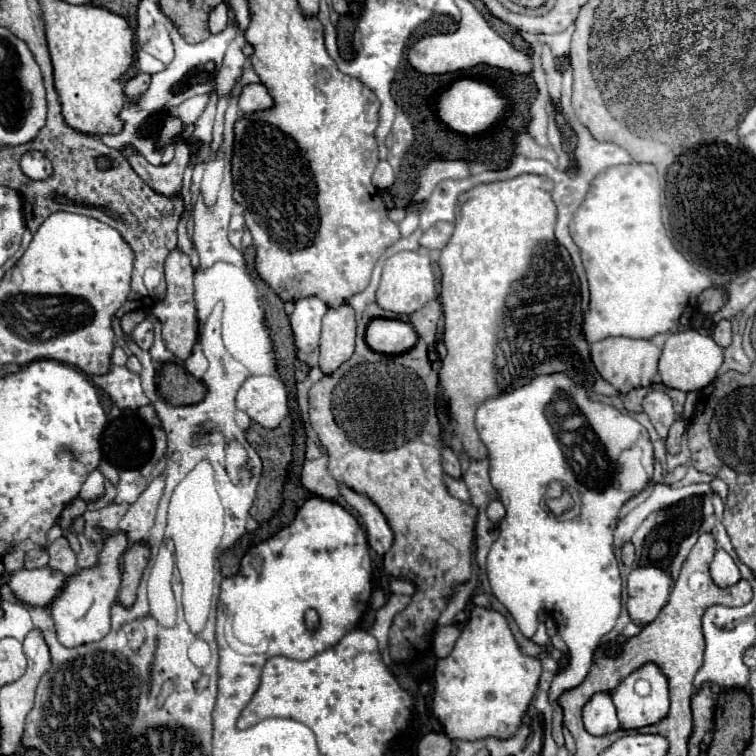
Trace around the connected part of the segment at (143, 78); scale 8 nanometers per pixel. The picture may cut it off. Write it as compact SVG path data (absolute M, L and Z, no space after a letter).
M138 73L136 77L132 77L132 79L126 83L124 93L126 93L128 97L138 97L138 95L142 95L142 93L148 89L148 85L150 85L150 75L148 75L148 73Z

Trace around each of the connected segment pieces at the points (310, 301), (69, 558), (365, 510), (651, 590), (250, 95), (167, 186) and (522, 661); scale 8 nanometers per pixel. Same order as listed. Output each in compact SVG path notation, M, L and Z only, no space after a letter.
M304 297L296 301L296 309L290 315L290 325L294 331L296 347L304 353L310 353L318 347L320 341L320 323L326 311L326 303L318 297Z
M64 537L56 539L54 543L50 543L46 551L50 555L48 567L52 571L62 573L64 577L70 577L70 575L74 575L78 571L78 567L76 567L76 555L72 553L72 549L70 549L70 545L68 545L68 541Z
M340 485L338 489L340 489L340 495L344 497L344 501L350 503L364 519L364 527L366 527L366 535L368 535L368 543L370 543L372 551L376 555L384 555L392 545L394 533L392 533L386 517L382 515L382 511L368 497L352 491L350 487Z
M636 567L628 575L628 613L636 625L648 625L656 619L670 595L670 575L658 567Z
M258 83L258 85L246 85L242 95L238 97L238 103L240 103L240 109L244 113L254 113L254 111L266 111L266 109L272 109L274 107L274 99L272 95L268 93L268 89Z
M186 141L176 143L176 155L168 165L154 167L142 155L138 155L132 147L126 147L122 155L130 161L132 169L148 183L156 193L166 197L178 197L182 193L182 175L190 161L190 149Z
M474 607L452 653L436 663L432 713L444 725L450 739L508 739L522 725L540 673L540 661L520 651L506 617L498 611Z

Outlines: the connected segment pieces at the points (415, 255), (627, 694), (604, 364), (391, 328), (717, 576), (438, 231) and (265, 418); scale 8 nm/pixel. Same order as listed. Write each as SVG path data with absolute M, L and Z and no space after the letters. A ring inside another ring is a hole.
M400 251L384 261L382 281L376 291L376 303L392 313L406 313L418 311L424 303L436 297L436 279L432 273L430 257L424 251Z
M648 663L636 669L634 673L630 673L610 693L610 697L616 705L618 721L622 729L638 729L638 727L658 723L660 719L664 719L670 707L668 681L654 663ZM638 679L644 679L650 683L650 693L646 697L640 697L634 689Z
M608 337L604 341L590 345L592 361L598 369L598 373L622 395L636 389L636 387L648 387L654 383L654 377L658 373L658 359L660 349L652 345L650 341L642 339L630 339L630 337Z
M372 319L366 329L366 343L386 355L398 355L414 347L417 334L413 327L398 319Z
M720 547L710 565L710 575L718 587L730 587L740 581L740 571L738 571L734 559Z
M436 223L428 231L424 231L420 245L428 251L442 249L448 243L448 239L452 237L452 233L454 233L454 223Z
M248 377L236 395L236 407L246 411L262 427L276 429L282 423L282 419L288 415L286 387L280 377Z

